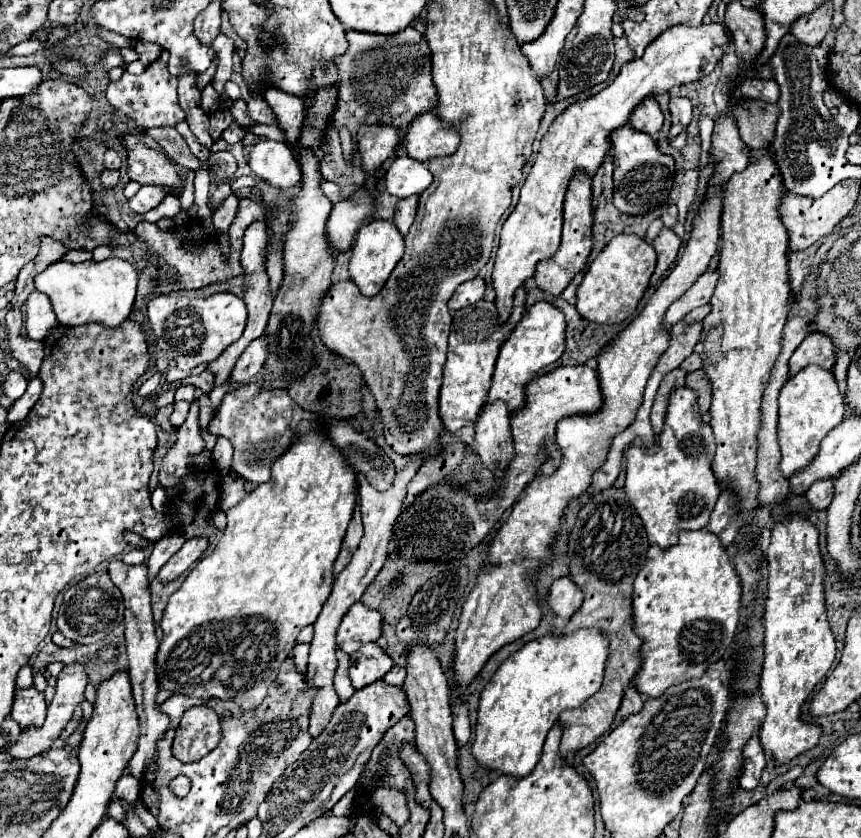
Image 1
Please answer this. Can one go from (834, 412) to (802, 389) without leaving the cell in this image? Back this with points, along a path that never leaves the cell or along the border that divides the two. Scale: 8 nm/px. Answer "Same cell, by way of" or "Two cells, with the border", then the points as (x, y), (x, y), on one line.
Same cell, by way of (835, 416), (792, 399)

